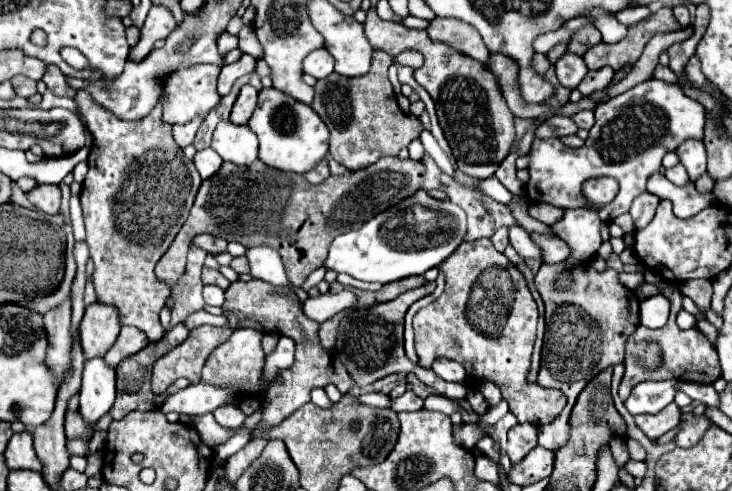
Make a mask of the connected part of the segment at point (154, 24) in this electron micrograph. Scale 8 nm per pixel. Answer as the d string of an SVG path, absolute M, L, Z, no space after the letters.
M152 5L150 13L148 13L148 17L144 21L144 27L140 29L140 39L130 49L128 61L138 63L138 61L146 59L148 53L154 49L154 43L158 39L166 39L174 29L176 29L174 17L170 17L170 13L166 9L162 9L158 5Z

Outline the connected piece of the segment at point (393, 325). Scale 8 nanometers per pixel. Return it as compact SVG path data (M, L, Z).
M434 281L426 283L424 287L406 291L392 301L372 305L368 309L354 309L346 315L346 319L342 319L340 331L338 331L338 341L336 341L336 353L338 353L338 357L342 357L348 373L352 375L352 379L358 387L366 387L390 373L414 371L416 365L410 363L404 353L404 339L402 339L404 315L414 301L418 301L424 295L430 295L434 291L434 287L436 287Z

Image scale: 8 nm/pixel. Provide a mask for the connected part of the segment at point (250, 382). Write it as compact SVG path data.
M236 329L226 343L216 347L206 365L202 369L202 381L220 381L220 385L234 385L246 391L252 391L258 385L258 377L264 367L264 351L262 351L262 331L256 329Z

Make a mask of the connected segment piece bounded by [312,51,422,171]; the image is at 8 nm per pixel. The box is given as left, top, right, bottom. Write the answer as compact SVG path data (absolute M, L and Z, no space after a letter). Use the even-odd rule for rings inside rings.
M374 51L372 69L362 75L348 79L332 73L316 83L316 97L312 109L322 117L330 131L330 149L340 149L340 163L350 171L364 169L376 163L380 157L398 155L402 147L408 147L418 137L422 125L418 119L410 119L400 111L392 85L388 81L388 67L392 57L384 51Z

